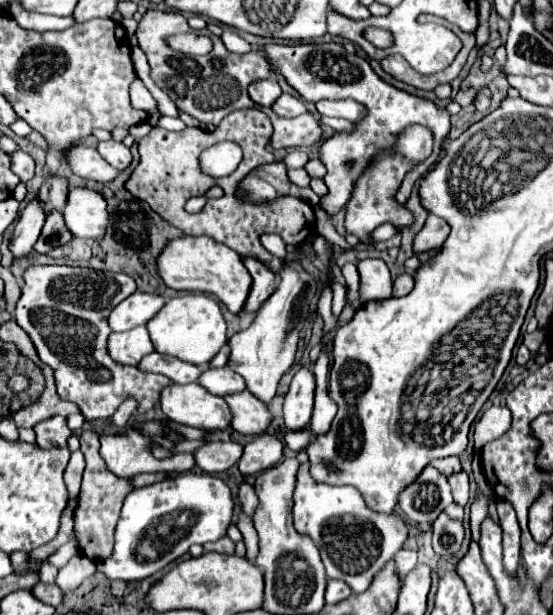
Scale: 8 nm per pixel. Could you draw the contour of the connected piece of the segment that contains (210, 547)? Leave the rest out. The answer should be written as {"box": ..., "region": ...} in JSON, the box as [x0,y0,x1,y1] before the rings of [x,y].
{"box":[204,536,234,554],"region":[[[222,536],[216,542],[210,542],[204,546],[206,552],[220,552],[220,554],[234,554],[234,542],[228,536]]]}

